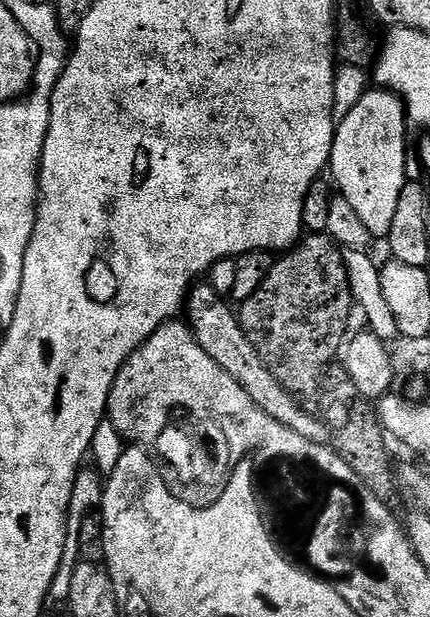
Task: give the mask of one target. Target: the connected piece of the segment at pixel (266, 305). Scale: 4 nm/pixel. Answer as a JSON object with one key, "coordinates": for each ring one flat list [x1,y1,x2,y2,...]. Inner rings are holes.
{"coordinates":[[310,233,289,253,275,258,262,290,240,305,242,328,252,345,265,353,274,376,299,400,313,393,314,367,322,371,343,350,344,334,334,307,355,306,343,248,325,233]]}

